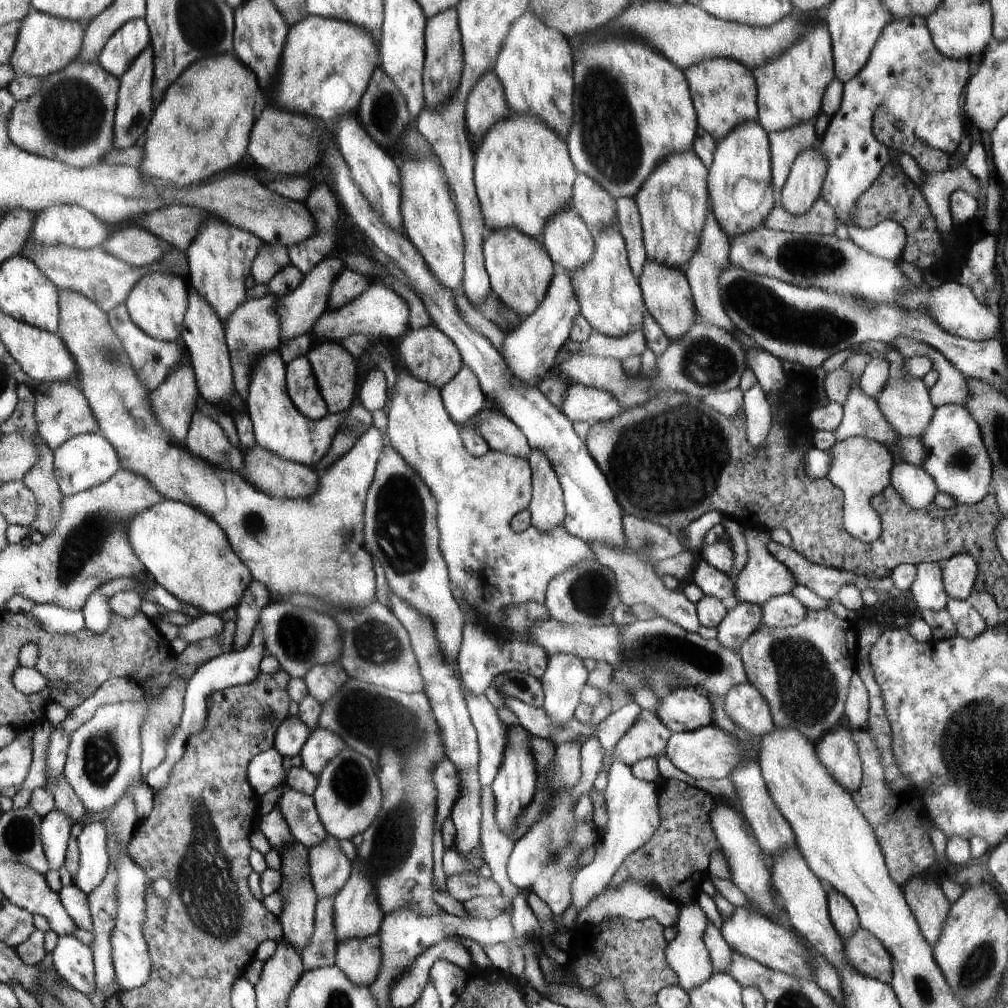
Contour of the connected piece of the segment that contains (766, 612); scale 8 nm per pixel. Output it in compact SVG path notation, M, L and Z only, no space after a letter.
M789 593L773 596L760 606L762 624L778 628L796 626L805 617L808 610L798 598Z

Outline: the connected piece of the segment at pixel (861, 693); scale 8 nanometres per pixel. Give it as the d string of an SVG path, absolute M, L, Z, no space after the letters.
M859 674L852 677L851 692L847 694L846 723L852 729L868 728L869 694Z

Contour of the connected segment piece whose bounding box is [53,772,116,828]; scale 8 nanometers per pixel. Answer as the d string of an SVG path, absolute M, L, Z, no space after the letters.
M63 773L61 779L55 784L53 789L57 802L57 809L67 812L75 823L84 821L86 828L90 823L103 821L113 812L116 804L104 812L95 812L93 815L86 814L86 805L82 802L80 795L76 792L75 786L69 781L69 778Z

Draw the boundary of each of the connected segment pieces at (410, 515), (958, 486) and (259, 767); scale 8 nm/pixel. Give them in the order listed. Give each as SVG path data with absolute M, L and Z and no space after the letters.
M375 410L372 414L374 428L383 431L384 448L367 493L366 547L371 556L376 557L383 566L388 586L403 601L434 623L440 650L461 682L457 666L462 650L462 614L450 594L449 570L446 570L446 559L439 547L437 504L424 478L400 456L388 440L387 411Z
M944 405L936 408L928 430L918 440L925 450L924 460L920 467L929 472L938 491L951 496L956 503L966 506L978 504L988 493L992 492L992 463L982 442L980 427L964 405Z
M269 750L263 751L249 763L248 778L258 795L266 794L278 786L286 788L286 773L282 767L282 760L282 756L277 755L274 750Z

